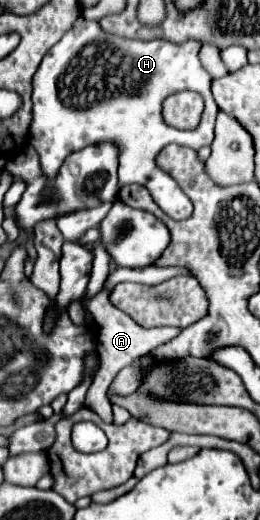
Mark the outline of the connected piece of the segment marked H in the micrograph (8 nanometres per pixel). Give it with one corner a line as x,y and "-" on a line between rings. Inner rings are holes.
75,20
73,28
43,58
33,76
33,122
29,142
41,156
45,176
55,178
65,156
91,144
115,144
119,150
119,184
145,186
155,204
173,220
187,220
193,204
177,182
155,164
157,154
171,142
203,148
213,142
219,106
211,96
211,74
199,62
197,40
173,44
167,40
129,40
107,34
93,20
-
181,90
195,90
205,98
203,118
197,130
177,130
163,122
163,100
-
57,96
111,96
87,108
65,106

